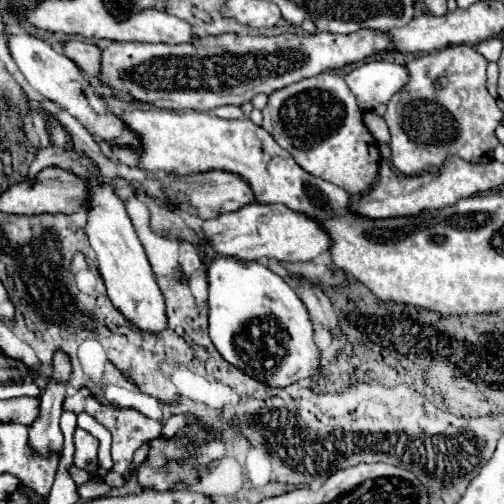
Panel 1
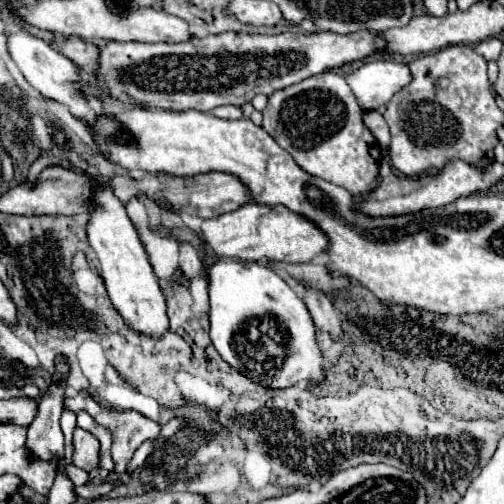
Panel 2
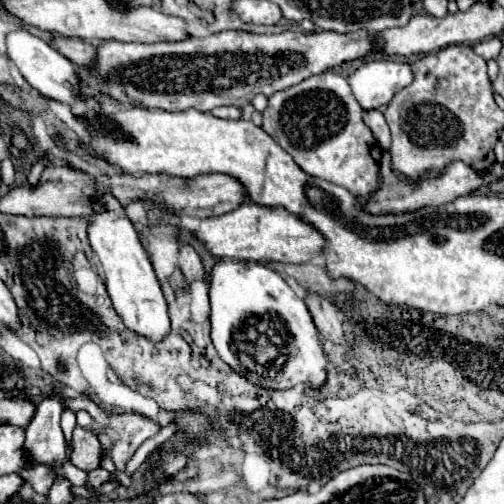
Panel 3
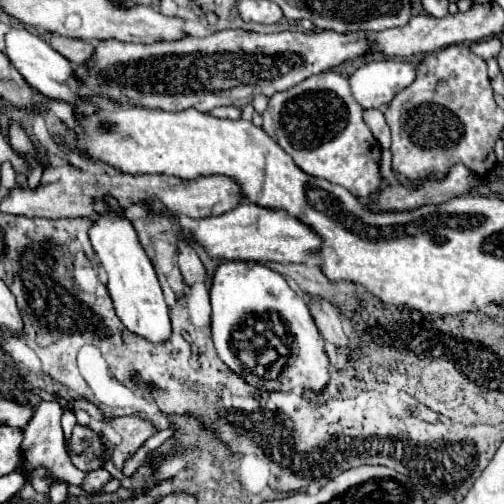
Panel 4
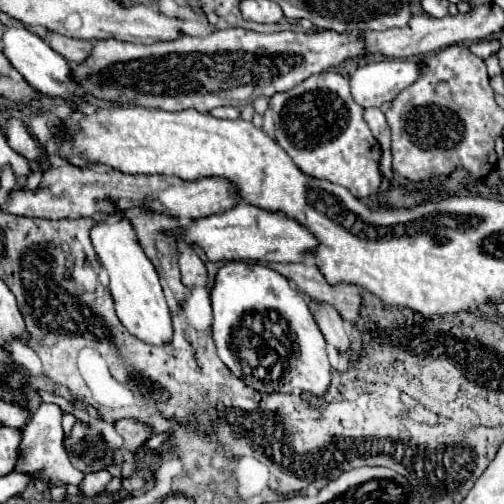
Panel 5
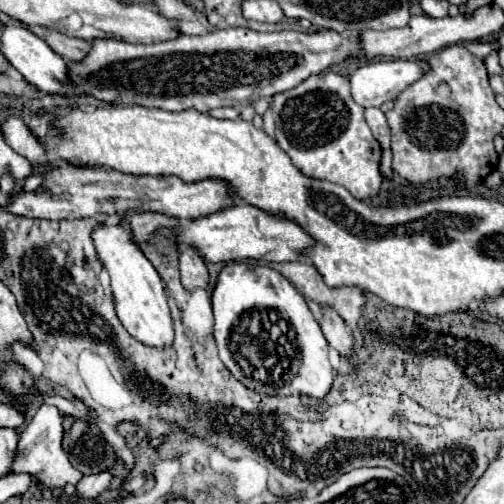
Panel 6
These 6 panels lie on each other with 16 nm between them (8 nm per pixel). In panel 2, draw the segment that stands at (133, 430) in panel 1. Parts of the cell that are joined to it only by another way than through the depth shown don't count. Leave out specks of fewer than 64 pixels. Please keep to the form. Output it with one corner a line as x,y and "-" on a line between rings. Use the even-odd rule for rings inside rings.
80,390
76,396
68,396
64,400
64,410
72,410
72,412
88,412
98,424
102,424
104,428
108,428
112,434
114,434
114,442
112,442
112,460
114,460
114,470
108,474
108,484
112,486
122,486
122,480
120,480
120,474
126,474
128,470
128,464
132,460
132,454
138,450
138,446
150,438
156,438
162,430
160,422
154,422
146,416
142,416
140,412
134,412
134,410
124,410
124,412
116,412
112,408
106,408
102,404
98,404
96,400
90,398
90,394
86,390

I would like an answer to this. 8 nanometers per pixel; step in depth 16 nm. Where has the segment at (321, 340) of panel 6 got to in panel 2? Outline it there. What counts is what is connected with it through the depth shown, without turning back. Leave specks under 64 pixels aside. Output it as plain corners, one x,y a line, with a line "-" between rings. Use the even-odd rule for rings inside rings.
216,260
208,268
208,292
210,292
210,338
218,354
236,370
260,382
268,388
288,388
302,380
322,380
322,354
314,340
314,324
304,302
296,292
268,266
260,262
242,260

